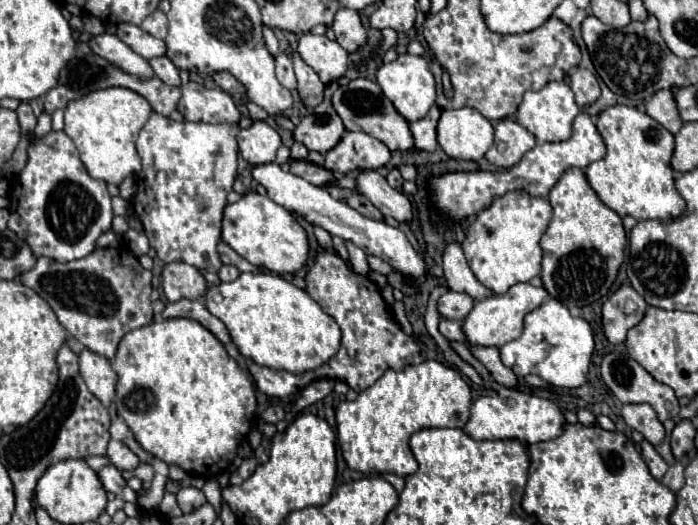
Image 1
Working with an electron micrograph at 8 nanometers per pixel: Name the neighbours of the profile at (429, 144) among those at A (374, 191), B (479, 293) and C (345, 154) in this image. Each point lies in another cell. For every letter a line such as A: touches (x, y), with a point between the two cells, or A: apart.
A: apart
B: apart
C: apart

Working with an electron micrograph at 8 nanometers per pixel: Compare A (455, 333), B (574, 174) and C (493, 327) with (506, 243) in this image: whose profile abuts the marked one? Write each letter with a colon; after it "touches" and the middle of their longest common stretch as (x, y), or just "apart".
A: apart
B: touches (542, 235)
C: touches (510, 288)

